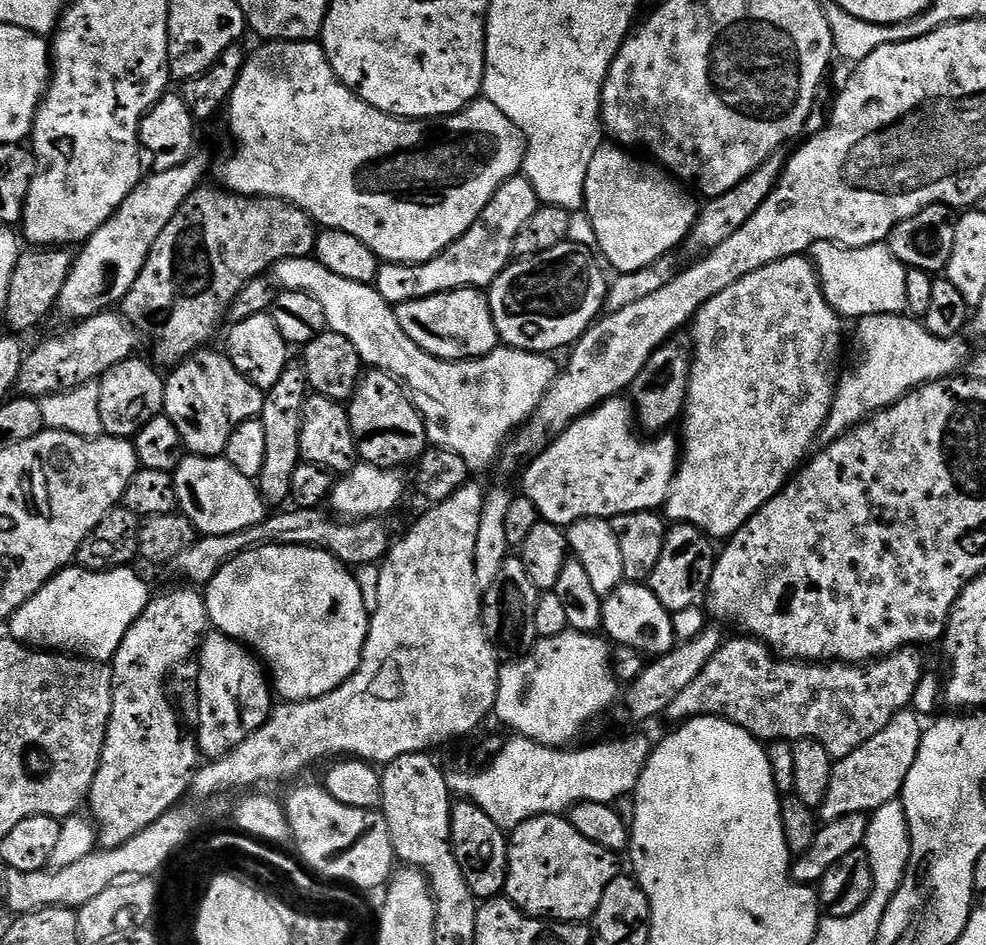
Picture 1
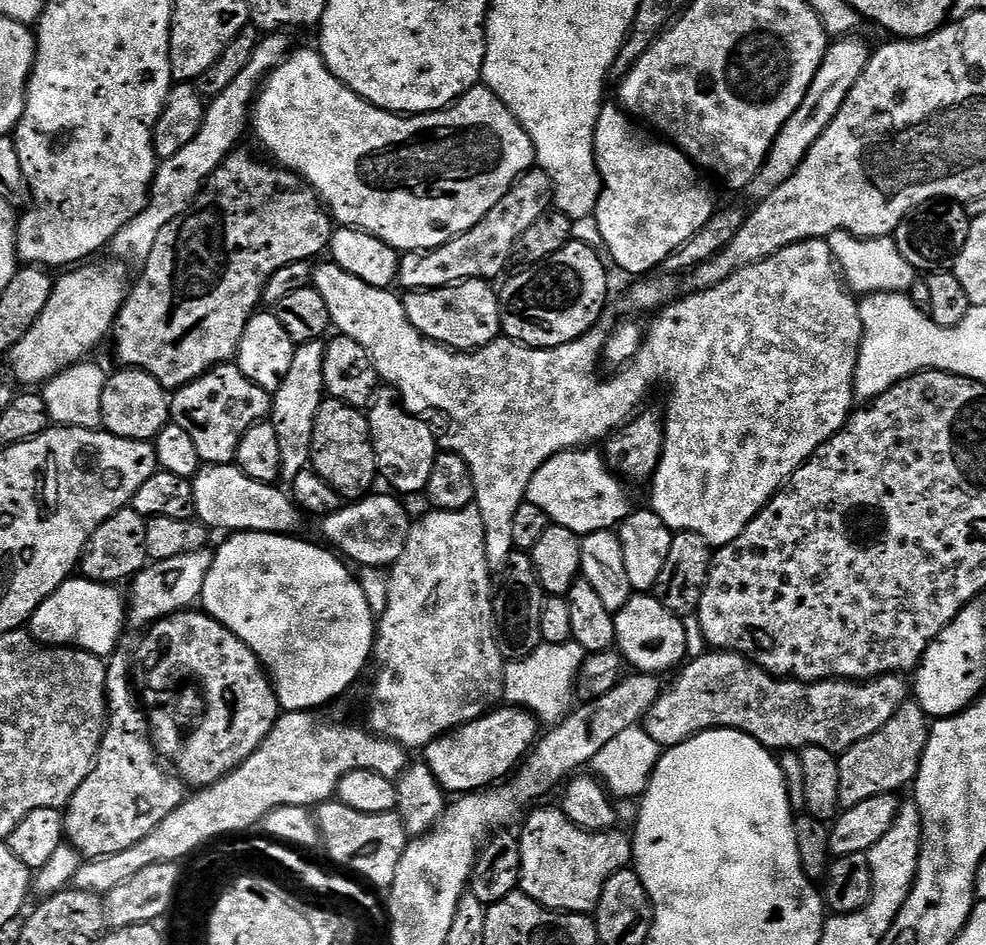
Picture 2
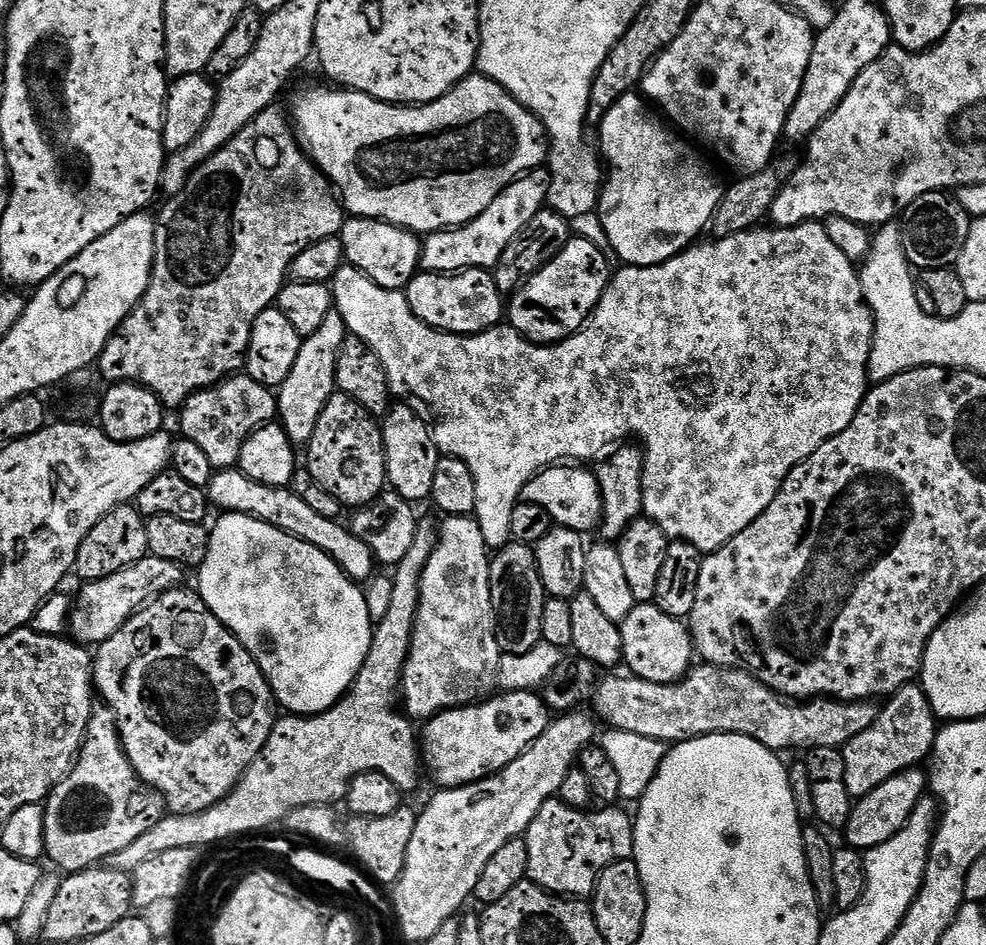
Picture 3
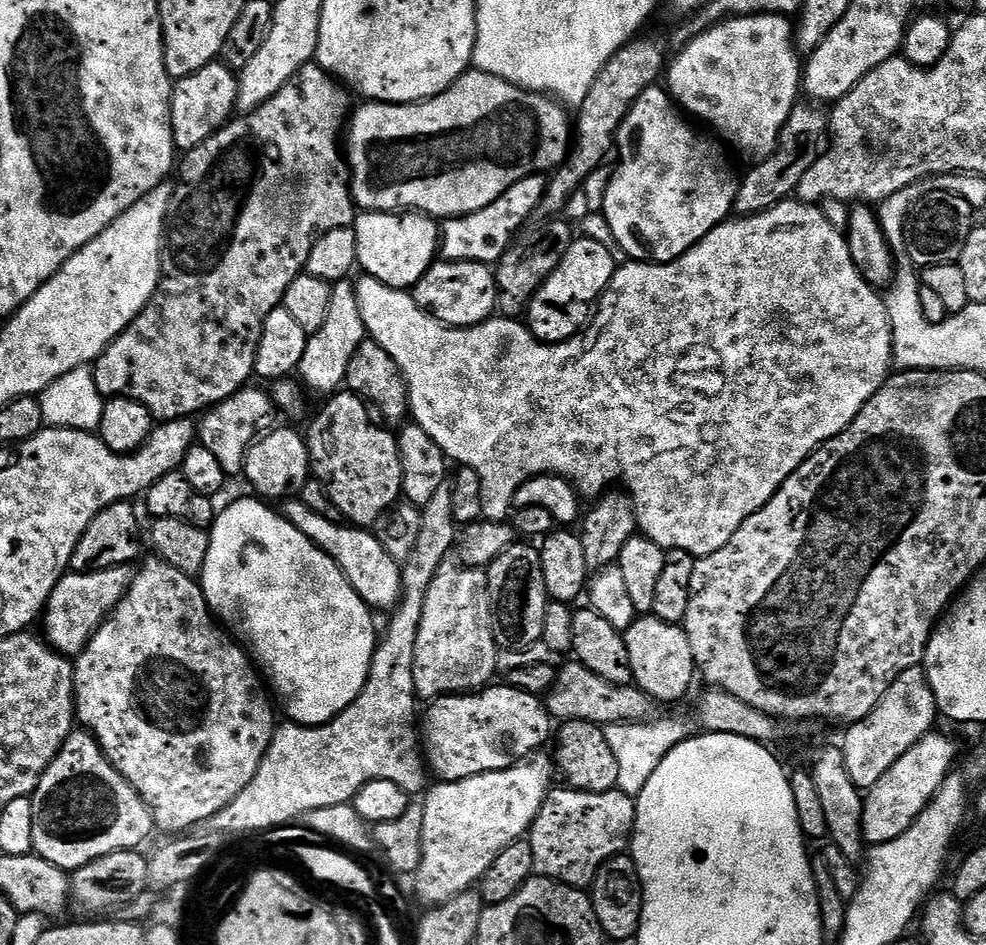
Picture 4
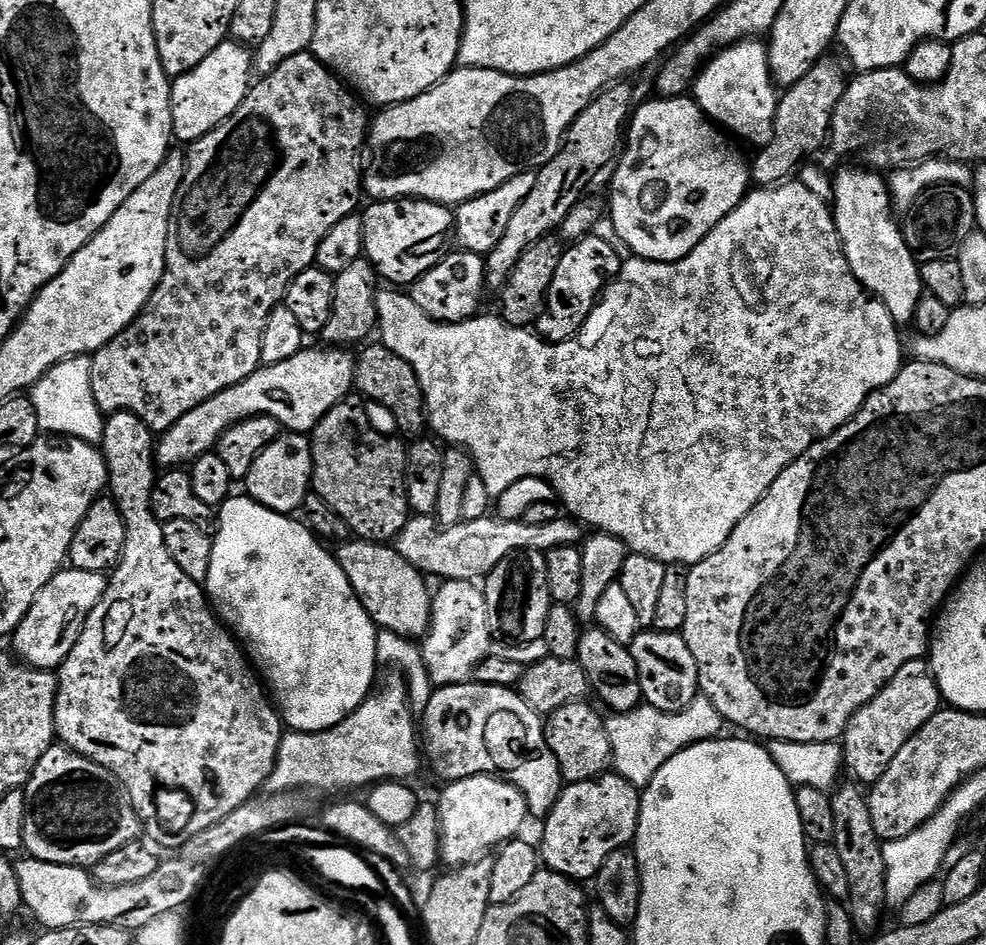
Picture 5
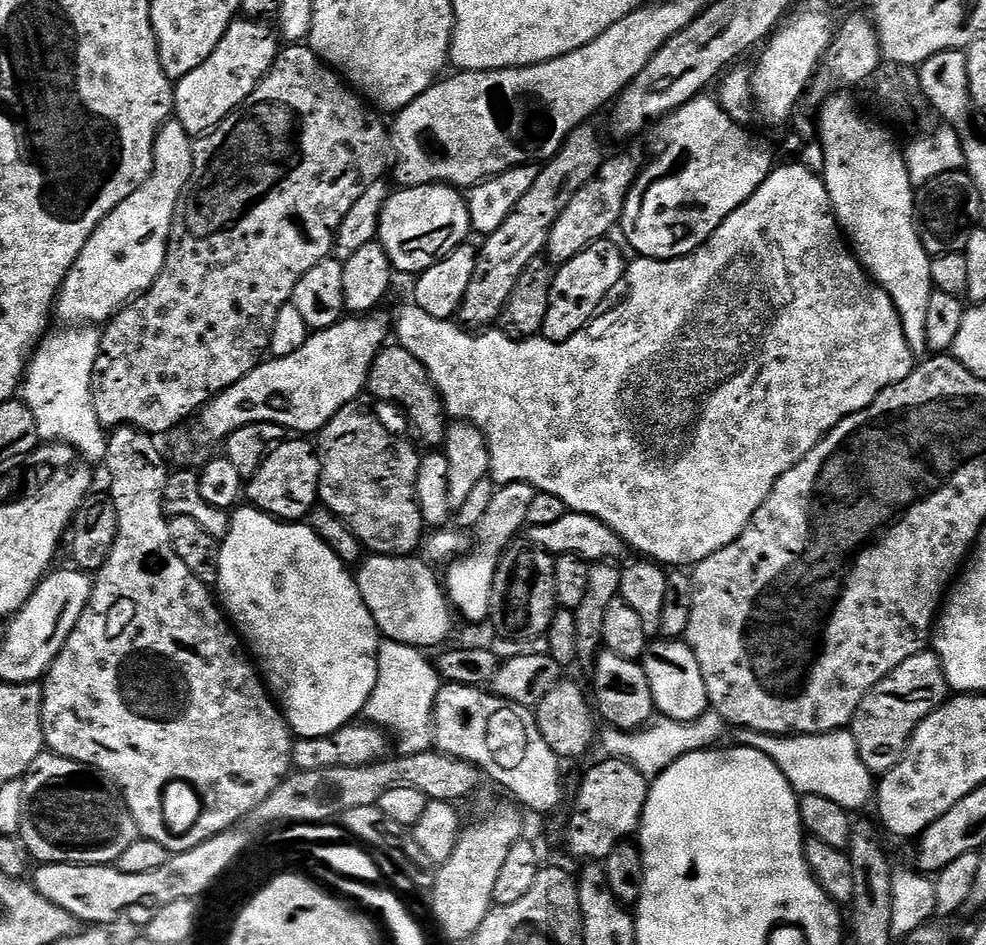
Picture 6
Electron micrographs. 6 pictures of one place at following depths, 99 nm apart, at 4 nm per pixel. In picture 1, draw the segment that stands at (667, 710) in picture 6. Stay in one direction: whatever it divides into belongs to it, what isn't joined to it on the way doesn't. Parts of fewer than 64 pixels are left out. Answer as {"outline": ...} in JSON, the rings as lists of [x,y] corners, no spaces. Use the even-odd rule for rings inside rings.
{"outline":[[[625,582],[619,584],[611,594],[603,597],[604,626],[609,641],[625,644],[644,653],[645,657],[664,656],[678,643],[676,628],[672,625],[673,613],[664,609],[662,602],[644,582]]]}

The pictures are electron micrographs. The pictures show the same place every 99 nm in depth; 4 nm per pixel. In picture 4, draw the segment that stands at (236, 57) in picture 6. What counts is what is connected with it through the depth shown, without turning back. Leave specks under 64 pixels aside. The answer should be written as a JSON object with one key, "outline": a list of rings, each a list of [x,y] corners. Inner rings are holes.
{"outline":[[[213,62],[193,76],[179,77],[172,85],[172,105],[170,122],[177,149],[181,153],[194,150],[206,138],[210,138],[218,129],[233,119],[236,112],[236,93],[238,76],[223,62]]]}

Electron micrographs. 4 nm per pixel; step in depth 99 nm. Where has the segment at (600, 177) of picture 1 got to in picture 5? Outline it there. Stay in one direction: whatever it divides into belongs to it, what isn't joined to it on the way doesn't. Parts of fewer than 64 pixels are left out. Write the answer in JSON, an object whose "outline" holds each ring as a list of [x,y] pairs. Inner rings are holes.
{"outline":[[[688,94],[649,98],[633,111],[626,128],[626,147],[612,176],[610,211],[619,237],[630,246],[633,257],[663,264],[686,258],[742,203],[750,191],[750,164],[731,142]]]}

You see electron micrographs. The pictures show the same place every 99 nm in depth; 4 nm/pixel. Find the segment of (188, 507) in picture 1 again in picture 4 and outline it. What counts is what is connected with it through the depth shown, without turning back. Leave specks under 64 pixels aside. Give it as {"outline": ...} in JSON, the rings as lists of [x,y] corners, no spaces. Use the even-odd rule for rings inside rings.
{"outline":[[[292,498],[283,505],[282,514],[310,542],[314,542],[342,570],[352,589],[363,598],[365,604],[373,610],[391,610],[400,600],[401,565],[378,542],[378,538],[368,530],[355,526],[341,526],[314,514],[310,506],[303,504],[299,498]]]}

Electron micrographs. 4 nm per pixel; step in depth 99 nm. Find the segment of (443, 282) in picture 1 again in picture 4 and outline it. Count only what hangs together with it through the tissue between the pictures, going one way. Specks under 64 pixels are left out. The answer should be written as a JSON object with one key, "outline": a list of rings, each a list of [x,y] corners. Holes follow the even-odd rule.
{"outline":[[[543,175],[527,176],[514,182],[514,186],[510,186],[502,195],[494,198],[490,206],[482,206],[482,210],[465,216],[445,219],[440,230],[439,259],[495,265],[504,257],[521,229],[537,215],[545,187],[546,180]]]}

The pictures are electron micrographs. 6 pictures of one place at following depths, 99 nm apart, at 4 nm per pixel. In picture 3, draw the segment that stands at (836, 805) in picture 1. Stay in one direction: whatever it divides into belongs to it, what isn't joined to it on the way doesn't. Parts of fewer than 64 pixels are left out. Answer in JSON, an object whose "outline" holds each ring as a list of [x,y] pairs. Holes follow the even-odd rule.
{"outline":[[[913,682],[891,693],[887,697],[885,708],[876,713],[874,726],[862,730],[858,738],[844,745],[842,751],[846,762],[846,790],[853,798],[870,794],[882,782],[894,778],[907,768],[923,765],[931,757],[936,741],[938,718],[932,713],[928,695],[919,683]]]}

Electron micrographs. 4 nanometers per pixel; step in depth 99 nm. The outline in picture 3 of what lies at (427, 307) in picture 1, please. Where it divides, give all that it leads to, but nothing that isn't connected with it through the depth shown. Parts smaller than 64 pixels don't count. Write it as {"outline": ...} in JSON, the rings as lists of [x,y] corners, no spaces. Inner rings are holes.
{"outline":[[[468,268],[465,272],[421,271],[408,283],[406,295],[416,317],[439,332],[473,336],[497,327],[506,316],[505,297],[498,290],[495,275],[487,268]]]}

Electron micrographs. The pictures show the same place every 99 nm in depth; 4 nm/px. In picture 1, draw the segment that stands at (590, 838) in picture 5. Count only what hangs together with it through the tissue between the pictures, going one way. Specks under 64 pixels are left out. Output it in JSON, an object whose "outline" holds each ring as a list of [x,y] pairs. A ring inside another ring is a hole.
{"outline":[[[563,815],[536,816],[511,829],[508,841],[508,877],[503,895],[518,905],[524,915],[538,920],[559,920],[565,924],[588,922],[598,910],[598,902],[602,902],[606,886],[610,886],[618,874],[616,860],[617,853],[583,837]]]}

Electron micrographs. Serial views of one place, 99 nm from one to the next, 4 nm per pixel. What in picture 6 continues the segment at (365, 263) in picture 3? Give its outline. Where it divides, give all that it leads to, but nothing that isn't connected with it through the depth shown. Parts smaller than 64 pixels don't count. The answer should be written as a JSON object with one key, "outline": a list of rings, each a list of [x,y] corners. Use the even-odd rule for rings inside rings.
{"outline":[[[423,184],[413,188],[401,187],[396,191],[389,195],[382,210],[378,242],[386,250],[397,273],[419,274],[430,270],[430,266],[469,239],[472,223],[463,191],[451,184]]]}

